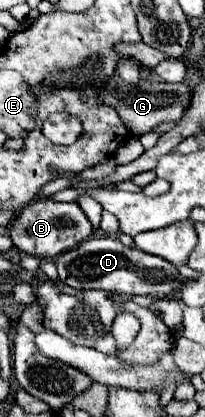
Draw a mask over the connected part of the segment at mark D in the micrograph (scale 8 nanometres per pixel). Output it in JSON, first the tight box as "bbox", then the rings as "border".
{"bbox":[58,238,182,296],"border":[[[90,238],[80,246],[64,252],[58,262],[60,282],[76,290],[106,290],[120,294],[150,294],[150,296],[168,296],[182,288],[180,274],[174,264],[164,262],[138,248],[128,248],[116,238]]]}

